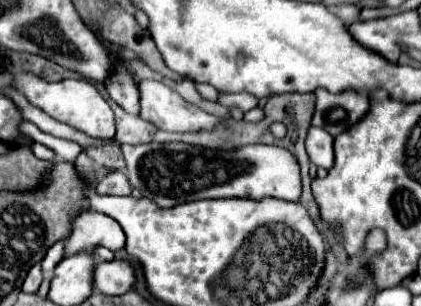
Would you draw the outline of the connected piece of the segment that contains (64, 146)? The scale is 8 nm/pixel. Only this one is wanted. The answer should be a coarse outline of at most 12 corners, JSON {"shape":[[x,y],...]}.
{"shape":[[28,122],[20,124],[26,136],[54,150],[58,160],[74,162],[82,152],[78,142],[62,140],[38,130]]}

